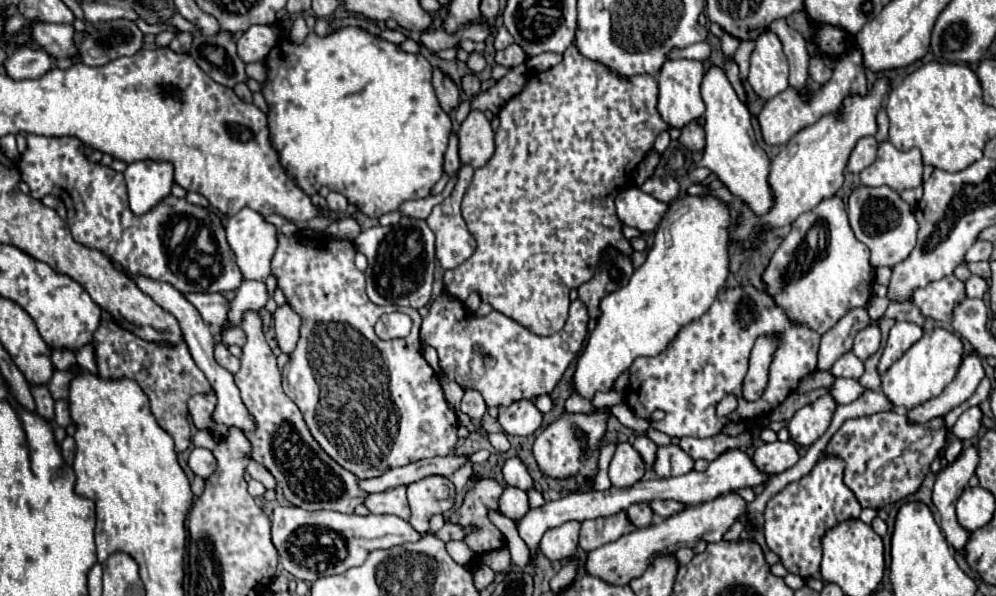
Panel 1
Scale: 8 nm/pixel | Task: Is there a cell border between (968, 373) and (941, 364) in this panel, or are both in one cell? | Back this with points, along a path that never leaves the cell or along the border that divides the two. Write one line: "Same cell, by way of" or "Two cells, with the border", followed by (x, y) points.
Two cells, with the border (907, 412), (915, 410), (922, 403), (927, 403), (930, 399), (940, 395), (954, 380), (965, 354)

